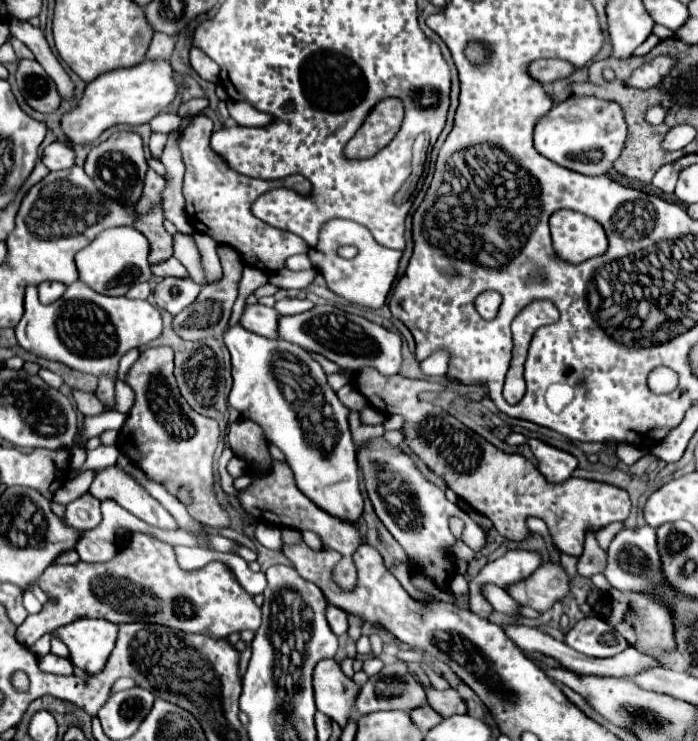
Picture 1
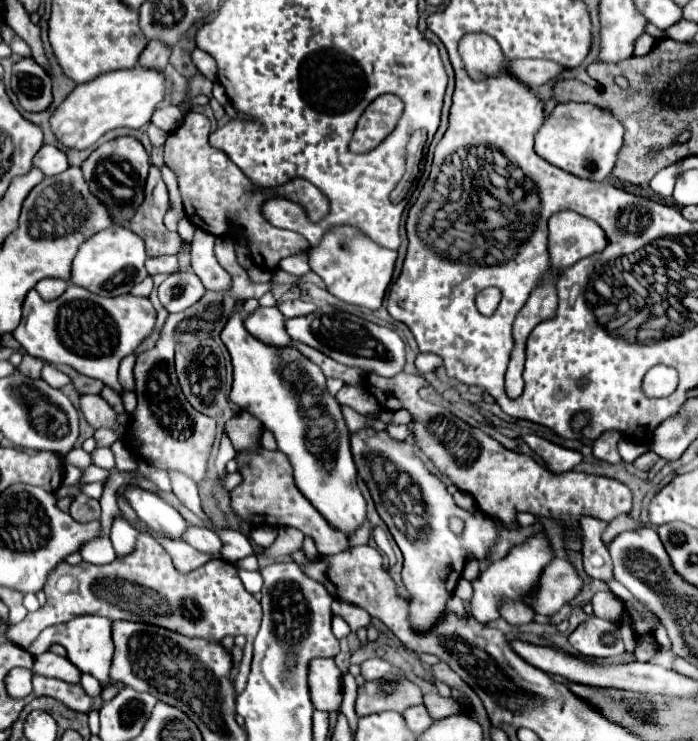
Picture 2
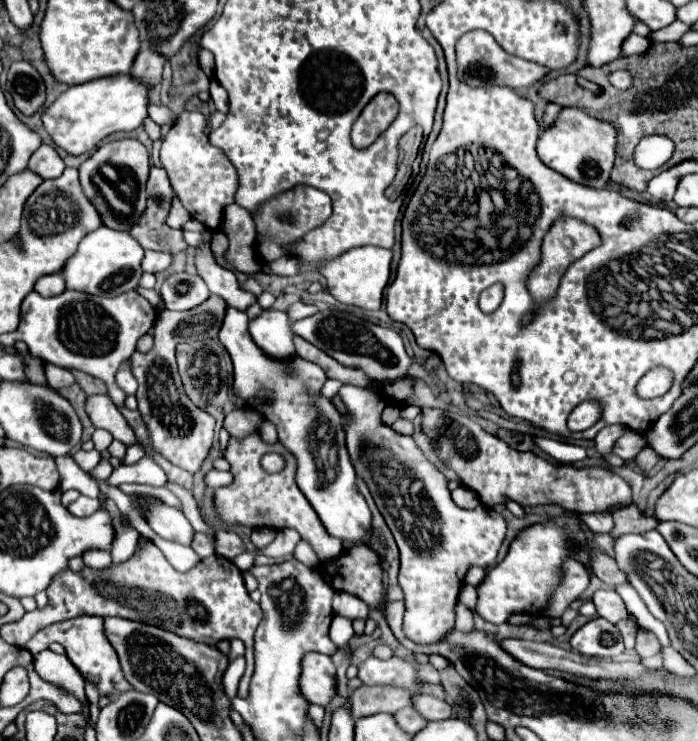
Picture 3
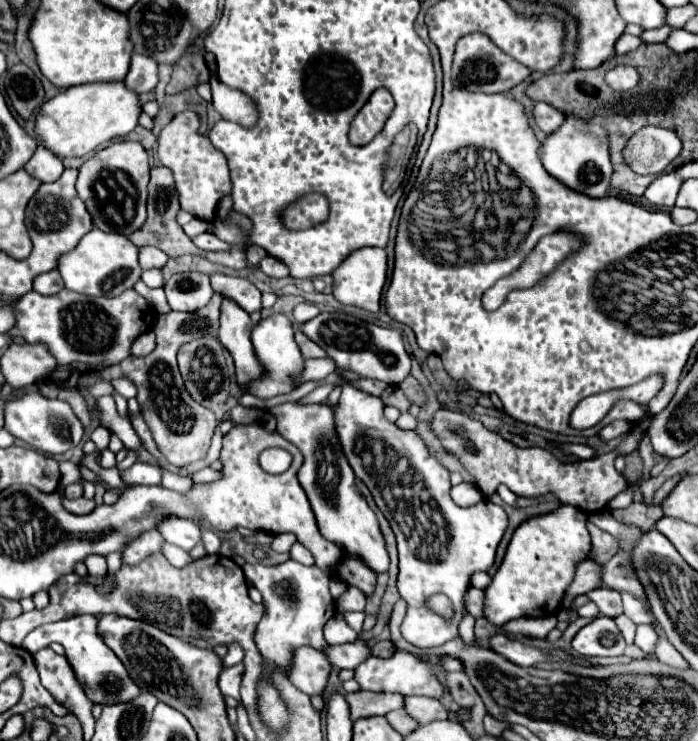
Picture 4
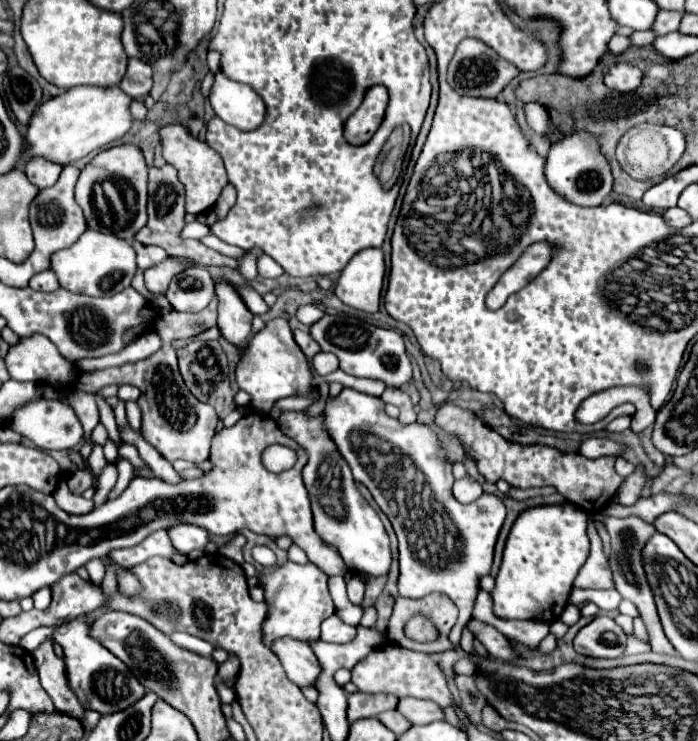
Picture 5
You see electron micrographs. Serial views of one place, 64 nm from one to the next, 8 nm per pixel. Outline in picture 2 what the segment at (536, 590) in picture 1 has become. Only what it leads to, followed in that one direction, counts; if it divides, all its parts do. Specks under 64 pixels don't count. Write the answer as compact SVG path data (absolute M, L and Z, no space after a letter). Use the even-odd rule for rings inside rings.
M556 558L552 564L548 564L548 570L544 570L544 578L540 582L540 594L532 598L528 606L534 608L538 614L554 616L564 604L576 598L576 594L582 590L582 576L564 558Z

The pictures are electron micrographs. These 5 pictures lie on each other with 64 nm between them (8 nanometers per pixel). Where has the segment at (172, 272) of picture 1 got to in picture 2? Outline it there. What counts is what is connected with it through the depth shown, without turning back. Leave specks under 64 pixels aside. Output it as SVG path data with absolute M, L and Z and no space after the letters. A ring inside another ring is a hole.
M156 256L156 258L148 258L146 260L146 270L148 274L172 274L178 270L178 258L176 256Z

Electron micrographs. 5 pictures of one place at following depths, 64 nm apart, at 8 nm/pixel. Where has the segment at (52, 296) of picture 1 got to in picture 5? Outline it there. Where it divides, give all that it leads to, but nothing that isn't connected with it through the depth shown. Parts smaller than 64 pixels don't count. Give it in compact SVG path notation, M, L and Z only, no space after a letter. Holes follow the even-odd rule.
M44 270L44 272L38 272L36 276L32 276L30 288L32 290L42 290L42 292L52 292L52 290L60 288L60 284L58 284L52 270Z

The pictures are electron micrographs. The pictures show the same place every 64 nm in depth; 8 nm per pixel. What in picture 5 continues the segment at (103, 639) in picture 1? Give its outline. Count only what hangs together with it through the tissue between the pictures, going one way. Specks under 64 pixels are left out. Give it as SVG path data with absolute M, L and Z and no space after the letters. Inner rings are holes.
M84 616L74 618L66 624L57 627L40 627L26 634L20 641L20 646L28 652L34 651L38 646L51 639L58 642L64 648L64 664L66 664L66 678L76 694L78 702L86 710L96 710L100 716L114 714L118 710L126 710L136 700L140 700L146 694L146 688L140 684L140 680L130 672L130 668L116 658L112 652L108 652L100 642L90 638L88 634L88 620Z

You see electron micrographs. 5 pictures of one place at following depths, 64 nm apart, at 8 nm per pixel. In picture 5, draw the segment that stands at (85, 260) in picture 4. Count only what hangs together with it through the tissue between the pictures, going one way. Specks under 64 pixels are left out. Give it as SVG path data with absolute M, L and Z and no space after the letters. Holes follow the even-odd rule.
M86 230L70 248L52 254L50 268L58 276L60 286L70 292L80 292L86 296L112 296L130 286L130 280L136 272L136 254L132 246L120 238Z

